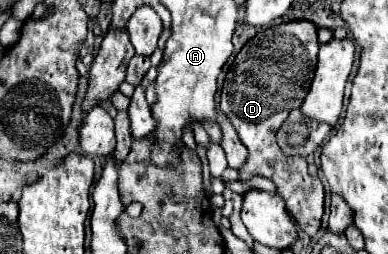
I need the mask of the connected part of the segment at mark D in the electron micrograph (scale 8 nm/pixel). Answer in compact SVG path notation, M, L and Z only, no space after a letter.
M289 21L269 27L243 45L229 67L221 89L221 111L249 151L247 163L239 169L239 181L249 181L255 175L271 179L277 185L277 193L285 199L287 209L309 237L321 227L323 183L319 177L307 173L307 161L303 157L289 157L279 149L275 133L289 113L301 107L315 73L317 51L317 29L311 21Z

